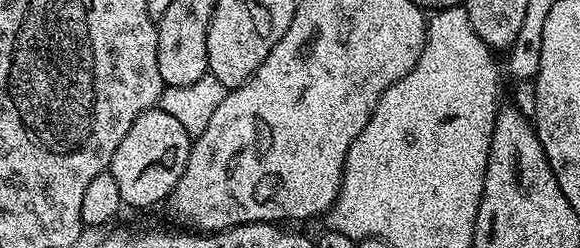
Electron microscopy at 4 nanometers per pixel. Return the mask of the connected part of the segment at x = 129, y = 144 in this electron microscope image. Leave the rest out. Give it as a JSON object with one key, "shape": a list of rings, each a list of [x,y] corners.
{"shape":[[[159,107],[141,113],[136,123],[128,127],[128,135],[124,135],[120,147],[116,147],[116,155],[112,155],[108,170],[112,179],[116,179],[116,184],[120,186],[123,206],[146,209],[149,205],[160,204],[161,201],[163,204],[176,183],[180,183],[180,175],[184,175],[191,144],[192,136],[175,116]]]}

